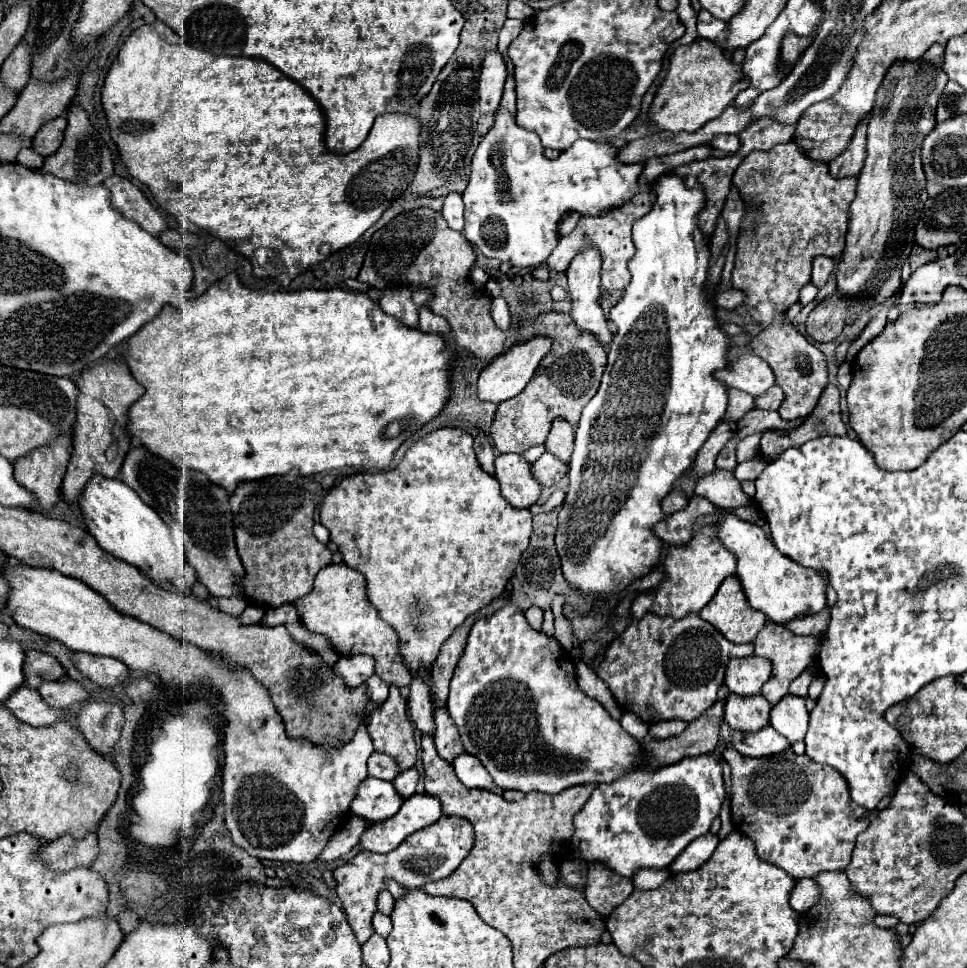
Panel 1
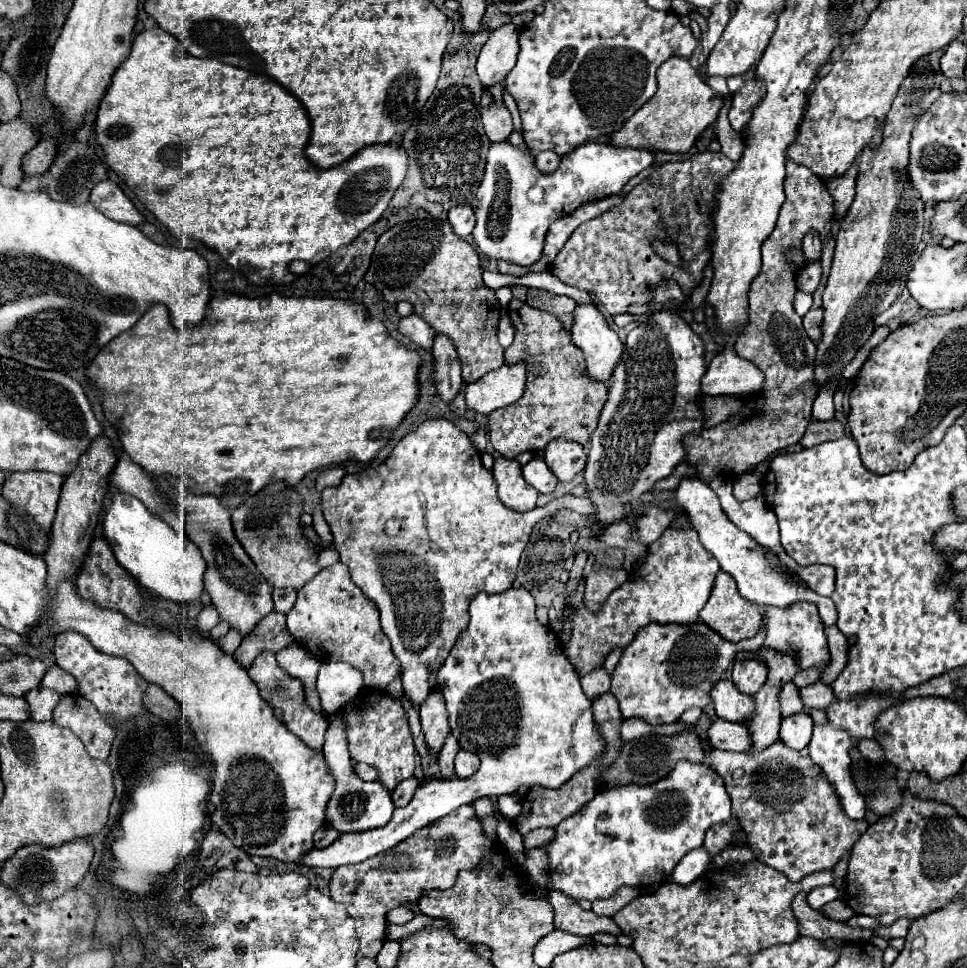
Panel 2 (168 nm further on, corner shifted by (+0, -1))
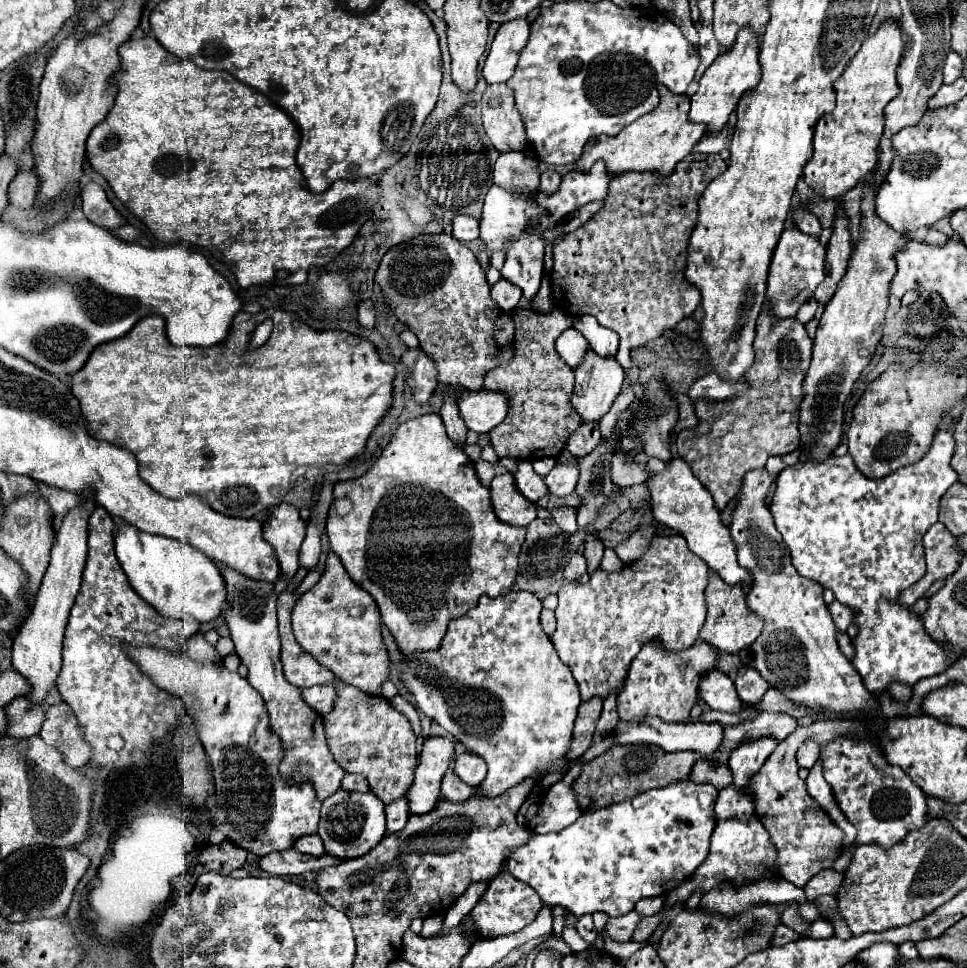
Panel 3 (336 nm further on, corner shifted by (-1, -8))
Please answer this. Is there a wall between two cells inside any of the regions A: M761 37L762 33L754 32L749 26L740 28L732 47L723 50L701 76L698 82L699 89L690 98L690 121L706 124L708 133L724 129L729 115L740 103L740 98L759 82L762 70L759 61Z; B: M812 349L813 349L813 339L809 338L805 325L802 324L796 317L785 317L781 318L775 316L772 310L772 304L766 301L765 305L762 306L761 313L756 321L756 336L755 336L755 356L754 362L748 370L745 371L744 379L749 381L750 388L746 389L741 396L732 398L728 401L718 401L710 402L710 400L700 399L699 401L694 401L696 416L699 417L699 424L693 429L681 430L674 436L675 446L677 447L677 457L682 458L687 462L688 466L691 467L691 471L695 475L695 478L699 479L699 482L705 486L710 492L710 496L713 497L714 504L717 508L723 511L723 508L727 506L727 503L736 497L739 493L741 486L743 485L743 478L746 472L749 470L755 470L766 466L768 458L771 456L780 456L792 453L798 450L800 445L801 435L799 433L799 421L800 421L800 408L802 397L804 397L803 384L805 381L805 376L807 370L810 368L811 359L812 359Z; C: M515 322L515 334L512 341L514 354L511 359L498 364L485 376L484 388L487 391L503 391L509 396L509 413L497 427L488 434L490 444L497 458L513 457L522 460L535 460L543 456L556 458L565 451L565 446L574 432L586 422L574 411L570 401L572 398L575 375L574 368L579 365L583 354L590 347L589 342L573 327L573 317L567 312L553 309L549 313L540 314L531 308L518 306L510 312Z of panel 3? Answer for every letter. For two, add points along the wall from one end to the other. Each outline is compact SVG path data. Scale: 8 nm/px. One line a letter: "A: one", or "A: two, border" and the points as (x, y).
A: one
B: one
C: two, border (571, 327), (567, 327), (556, 338), (555, 348), (573, 368)

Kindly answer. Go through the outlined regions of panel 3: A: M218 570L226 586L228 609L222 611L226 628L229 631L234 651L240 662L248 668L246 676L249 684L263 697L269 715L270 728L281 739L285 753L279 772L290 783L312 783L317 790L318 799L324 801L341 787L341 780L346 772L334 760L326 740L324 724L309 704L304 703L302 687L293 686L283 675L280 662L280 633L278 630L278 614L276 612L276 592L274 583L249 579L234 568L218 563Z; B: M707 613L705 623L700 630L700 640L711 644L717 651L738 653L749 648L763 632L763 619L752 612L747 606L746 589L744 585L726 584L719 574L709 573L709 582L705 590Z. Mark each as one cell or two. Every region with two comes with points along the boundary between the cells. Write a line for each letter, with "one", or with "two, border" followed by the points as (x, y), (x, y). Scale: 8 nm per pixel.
A: one
B: one

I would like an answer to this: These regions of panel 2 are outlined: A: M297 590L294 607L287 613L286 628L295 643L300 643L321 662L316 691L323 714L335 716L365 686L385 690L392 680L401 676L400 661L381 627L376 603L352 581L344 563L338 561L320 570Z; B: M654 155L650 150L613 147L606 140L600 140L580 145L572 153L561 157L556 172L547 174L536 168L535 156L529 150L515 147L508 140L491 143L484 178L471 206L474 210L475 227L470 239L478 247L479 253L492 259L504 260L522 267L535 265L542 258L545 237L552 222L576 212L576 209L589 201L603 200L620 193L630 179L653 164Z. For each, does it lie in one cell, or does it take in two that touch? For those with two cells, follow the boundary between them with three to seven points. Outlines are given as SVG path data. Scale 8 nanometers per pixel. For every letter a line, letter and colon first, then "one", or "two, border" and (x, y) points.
A: two, border (321, 663), (340, 661), (349, 664), (360, 674), (365, 685)
B: one

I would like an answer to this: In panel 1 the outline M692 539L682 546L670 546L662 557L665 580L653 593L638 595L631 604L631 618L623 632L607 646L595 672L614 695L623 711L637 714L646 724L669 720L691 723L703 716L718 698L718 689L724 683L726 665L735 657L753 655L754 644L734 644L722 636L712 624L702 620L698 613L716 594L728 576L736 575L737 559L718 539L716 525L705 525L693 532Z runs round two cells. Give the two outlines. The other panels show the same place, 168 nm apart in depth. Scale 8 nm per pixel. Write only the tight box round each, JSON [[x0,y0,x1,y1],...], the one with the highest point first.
[[631,525,737,618],[594,612,753,724]]

